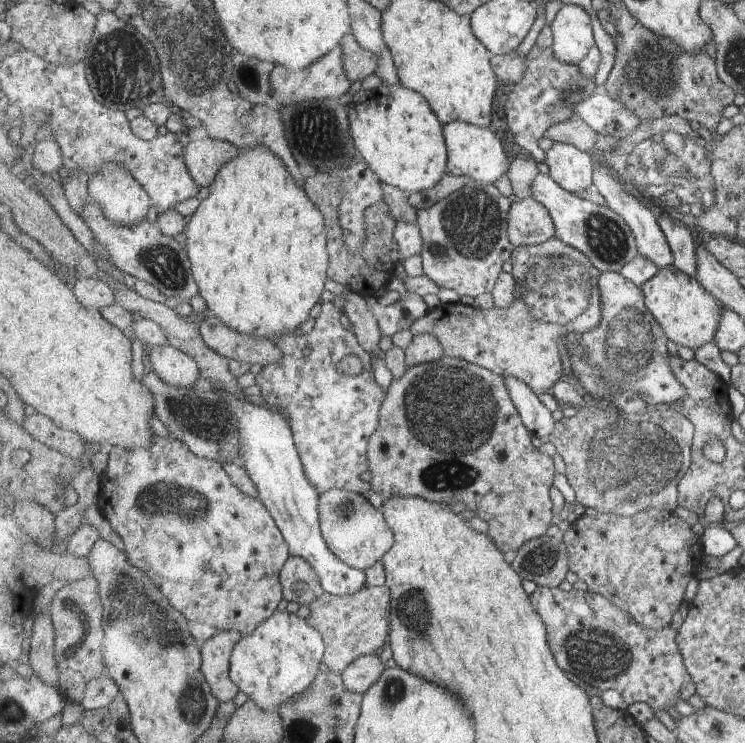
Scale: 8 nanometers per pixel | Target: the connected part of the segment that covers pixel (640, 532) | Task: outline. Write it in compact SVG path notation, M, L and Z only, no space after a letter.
M647 509L645 512L632 515L608 514L601 512L601 510L596 511L595 514L583 514L563 533L563 539L570 554L570 571L574 572L581 581L587 584L588 590L592 593L602 594L610 600L617 601L622 609L630 612L633 619L650 629L660 629L671 624L673 614L677 612L677 608L679 608L679 606L683 604L683 600L685 600L685 588L687 588L687 584L689 584L691 578L695 577L697 572L699 572L703 558L706 557L701 531L697 527L689 526L685 520L681 520L681 518L670 509Z

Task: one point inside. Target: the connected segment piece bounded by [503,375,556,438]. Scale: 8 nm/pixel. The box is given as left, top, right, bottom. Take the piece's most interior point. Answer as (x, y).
(536, 414)

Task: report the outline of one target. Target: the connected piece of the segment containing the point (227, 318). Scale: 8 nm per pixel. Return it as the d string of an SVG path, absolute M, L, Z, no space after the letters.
M253 145L240 149L240 153L225 166L220 168L215 182L208 187L208 195L204 198L188 219L186 231L181 240L188 249L189 258L192 260L193 276L200 286L200 294L206 300L209 310L215 316L223 319L231 328L245 335L253 335L255 338L269 338L275 340L279 336L287 335L299 328L309 316L316 314L321 302L321 294L325 290L328 268L330 267L330 252L328 249L328 228L324 214L320 208L310 199L306 189L299 184L299 177L294 168L287 166L285 161L277 156L273 149L267 145Z

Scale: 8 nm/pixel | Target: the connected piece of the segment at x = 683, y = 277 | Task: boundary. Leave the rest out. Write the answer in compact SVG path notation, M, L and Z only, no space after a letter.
M675 266L662 268L648 283L641 286L648 300L649 310L665 328L669 340L696 351L715 340L725 309L713 293L698 278L685 274Z

